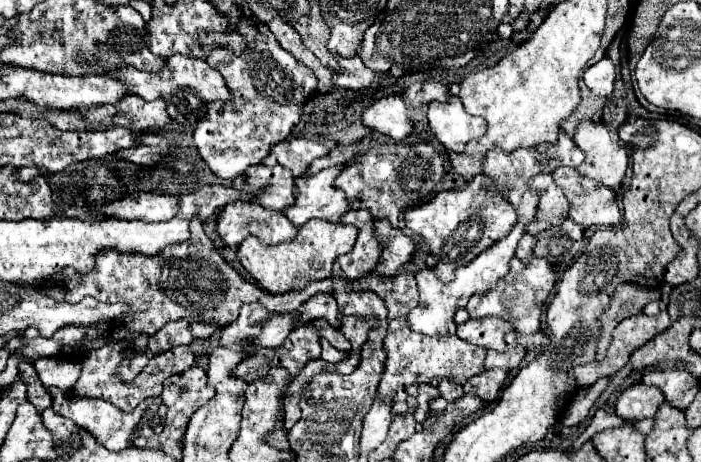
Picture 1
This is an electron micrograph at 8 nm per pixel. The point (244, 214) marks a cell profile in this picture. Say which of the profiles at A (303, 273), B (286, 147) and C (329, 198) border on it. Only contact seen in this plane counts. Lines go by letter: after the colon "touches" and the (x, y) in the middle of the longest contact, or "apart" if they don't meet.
A: touches (267, 245)
B: apart
C: touches (289, 219)

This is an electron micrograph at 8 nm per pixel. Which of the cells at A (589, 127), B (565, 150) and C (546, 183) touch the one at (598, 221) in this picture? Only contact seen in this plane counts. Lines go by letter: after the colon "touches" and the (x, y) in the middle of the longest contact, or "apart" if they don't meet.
A: touches (594, 180)
B: touches (564, 165)
C: touches (561, 192)

